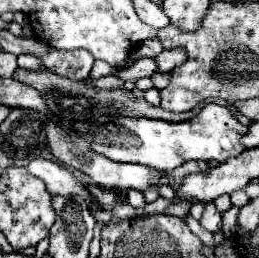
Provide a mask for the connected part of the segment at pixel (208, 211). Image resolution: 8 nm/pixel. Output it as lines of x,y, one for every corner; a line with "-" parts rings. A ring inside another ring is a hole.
208,201
208,203
206,203
206,209
204,209
202,219
200,219
200,225
202,225
206,231
210,231
210,233
214,233
214,231
220,229
222,217
220,217
218,209
214,207
214,201

